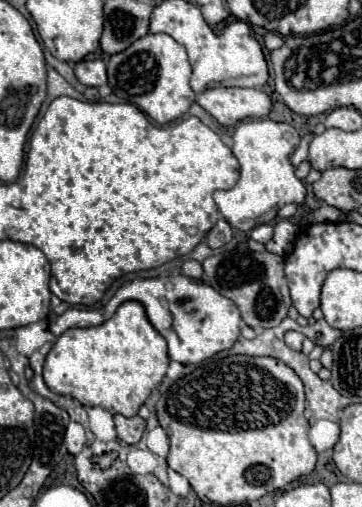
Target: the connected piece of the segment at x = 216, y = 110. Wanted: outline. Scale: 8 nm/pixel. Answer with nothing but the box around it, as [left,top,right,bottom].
[197,87,271,125]

